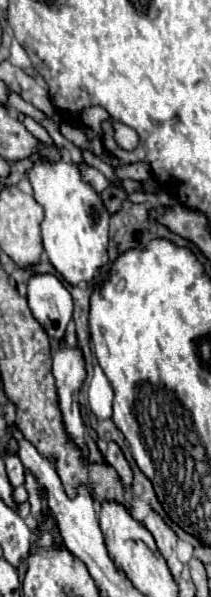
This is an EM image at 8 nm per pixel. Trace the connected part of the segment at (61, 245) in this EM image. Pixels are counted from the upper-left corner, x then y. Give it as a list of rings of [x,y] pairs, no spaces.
[[[38,158],[28,170],[28,180],[34,190],[32,196],[44,208],[44,220],[40,224],[42,242],[54,268],[70,284],[78,284],[80,280],[98,282],[102,268],[108,262],[106,244],[110,220],[100,194],[82,180],[80,168],[76,164],[62,160],[50,162],[46,158]]]

